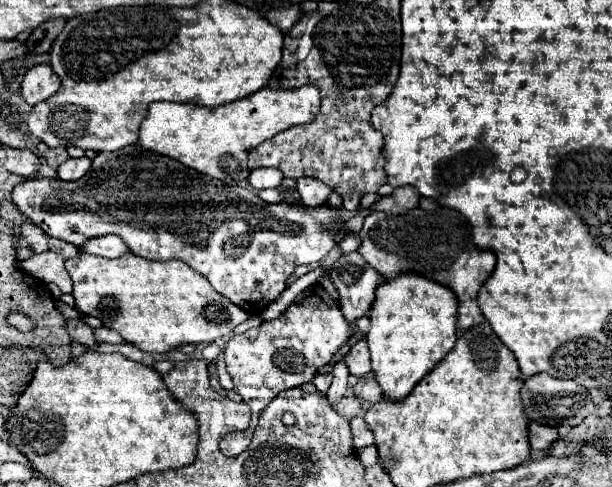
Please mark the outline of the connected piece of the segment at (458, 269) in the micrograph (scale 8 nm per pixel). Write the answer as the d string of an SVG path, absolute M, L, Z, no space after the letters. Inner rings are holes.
M418 207L404 213L402 217L394 213L370 213L364 219L364 227L358 233L358 239L358 253L382 277L392 279L402 271L414 271L450 287L458 297L458 329L468 329L484 323L476 295L480 285L492 273L496 255L474 245L472 225L460 211L450 207L424 211Z

